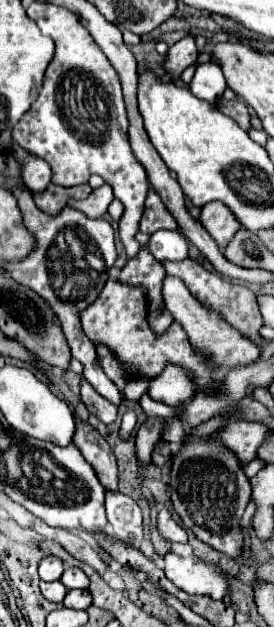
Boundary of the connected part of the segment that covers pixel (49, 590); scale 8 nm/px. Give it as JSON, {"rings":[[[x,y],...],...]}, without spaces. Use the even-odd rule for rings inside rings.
{"rings":[[[41,581],[41,593],[47,601],[53,601],[53,603],[61,603],[65,599],[65,593],[67,593],[67,587],[61,583],[61,581],[51,581],[51,583],[45,583]]]}

